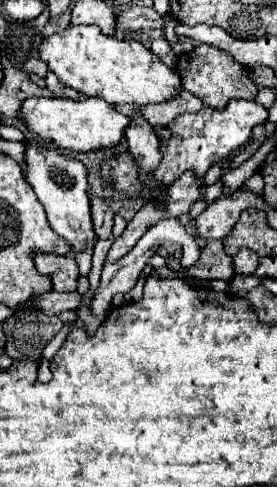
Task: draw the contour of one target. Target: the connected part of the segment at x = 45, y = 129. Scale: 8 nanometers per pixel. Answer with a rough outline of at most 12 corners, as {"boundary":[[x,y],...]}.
{"boundary":[[28,98],[18,116],[58,148],[110,148],[128,116],[98,98]]}

